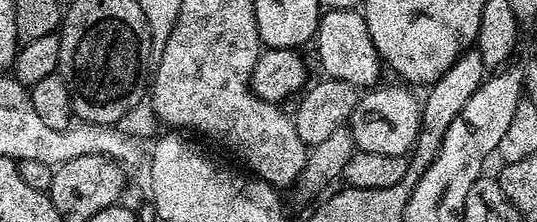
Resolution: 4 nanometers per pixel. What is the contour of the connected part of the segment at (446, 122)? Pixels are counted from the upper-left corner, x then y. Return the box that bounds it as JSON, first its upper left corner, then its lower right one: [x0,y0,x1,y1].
[399,49,486,194]

